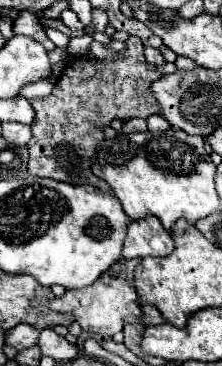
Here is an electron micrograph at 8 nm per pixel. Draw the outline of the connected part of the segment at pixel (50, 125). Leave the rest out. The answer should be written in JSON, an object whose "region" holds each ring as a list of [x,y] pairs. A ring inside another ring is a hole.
{"region":[[[139,37],[127,39],[127,47],[125,47],[125,51],[121,51],[117,61],[101,61],[91,57],[79,57],[72,60],[65,67],[65,71],[63,71],[61,79],[57,81],[51,95],[47,99],[33,99],[31,101],[37,115],[31,125],[33,137],[27,143],[27,149],[29,149],[27,171],[35,177],[49,177],[55,181],[65,181],[65,183],[75,183],[75,185],[87,183],[87,185],[101,189],[103,181],[93,175],[91,167],[97,159],[99,145],[105,141],[103,127],[107,127],[113,119],[123,119],[123,117],[145,119],[153,113],[159,113],[157,103],[153,99],[153,93],[149,91],[151,83],[159,77],[161,77],[161,73],[157,69],[155,71],[147,69],[145,57],[143,57],[143,43]]]}

